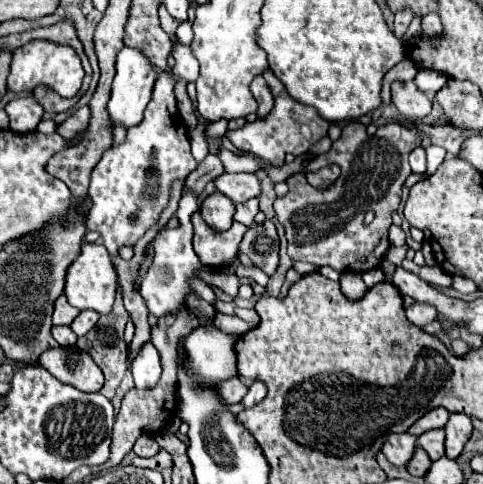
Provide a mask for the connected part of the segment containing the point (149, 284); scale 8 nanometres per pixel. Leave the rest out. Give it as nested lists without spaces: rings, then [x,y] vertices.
[[[189,187],[183,189],[183,197],[179,201],[179,209],[177,209],[177,217],[179,217],[179,227],[175,229],[169,229],[169,227],[163,227],[159,231],[159,235],[155,237],[153,241],[153,251],[155,251],[155,257],[153,257],[153,265],[149,267],[147,275],[143,277],[141,281],[141,295],[145,297],[147,301],[147,309],[155,315],[155,317],[161,317],[161,313],[171,313],[173,309],[179,309],[181,305],[185,305],[185,297],[191,293],[191,287],[189,287],[189,277],[195,277],[195,269],[203,269],[203,271],[209,271],[205,269],[199,261],[197,261],[197,255],[193,251],[193,245],[191,245],[191,239],[193,239],[193,225],[191,225],[191,213],[195,213],[199,209],[199,199],[197,199],[197,193]]]

